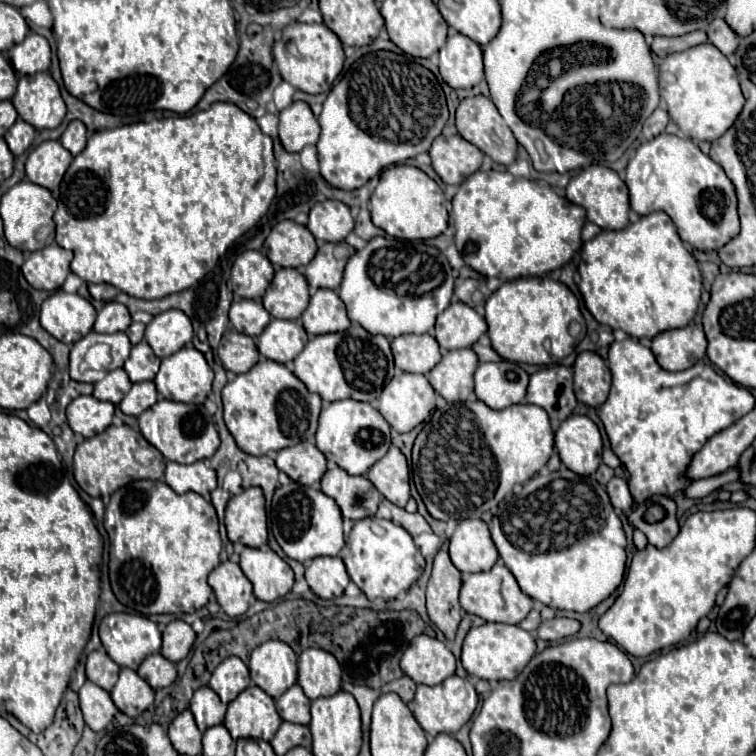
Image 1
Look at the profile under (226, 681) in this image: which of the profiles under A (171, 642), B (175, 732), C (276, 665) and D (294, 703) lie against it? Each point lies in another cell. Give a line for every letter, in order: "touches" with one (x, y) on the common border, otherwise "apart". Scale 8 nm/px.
A: apart
B: apart
C: touches (249, 673)
D: apart

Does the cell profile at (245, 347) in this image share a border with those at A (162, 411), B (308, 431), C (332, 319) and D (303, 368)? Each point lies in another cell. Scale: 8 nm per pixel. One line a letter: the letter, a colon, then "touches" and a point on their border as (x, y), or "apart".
A: apart
B: touches (249, 369)
C: apart
D: apart

